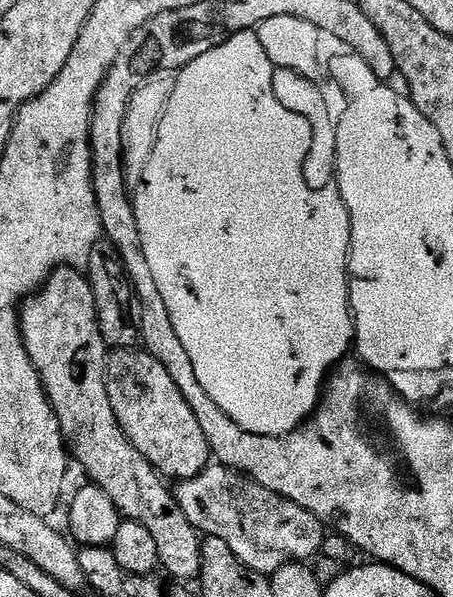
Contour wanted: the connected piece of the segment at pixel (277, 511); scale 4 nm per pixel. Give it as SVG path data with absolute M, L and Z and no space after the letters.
M208 467L187 482L191 484L191 509L185 511L185 519L189 519L189 523L200 534L225 539L233 555L237 555L237 559L241 559L241 563L245 563L253 571L270 575L283 565L310 562L320 552L318 549L323 545L325 526L318 517L314 517L297 503L288 501L285 497L264 495L262 492L251 493L252 486L243 485L244 478L238 472L224 471L219 467Z

